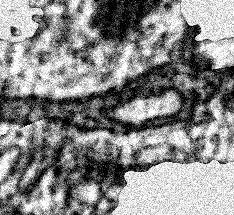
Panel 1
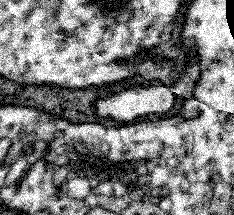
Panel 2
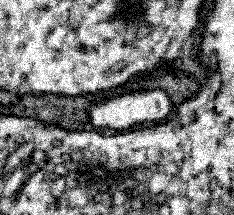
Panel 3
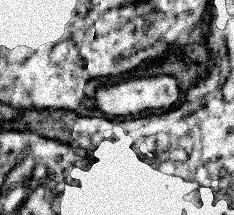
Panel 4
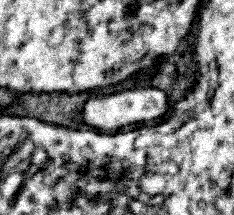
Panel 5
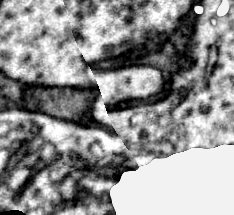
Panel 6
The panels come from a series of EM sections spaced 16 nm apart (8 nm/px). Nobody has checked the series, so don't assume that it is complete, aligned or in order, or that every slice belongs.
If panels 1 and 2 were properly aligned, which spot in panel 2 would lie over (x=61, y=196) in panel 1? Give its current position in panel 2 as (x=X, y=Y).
(x=50, y=189)

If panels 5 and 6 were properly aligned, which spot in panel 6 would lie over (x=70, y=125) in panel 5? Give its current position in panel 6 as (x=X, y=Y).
(x=80, y=122)

